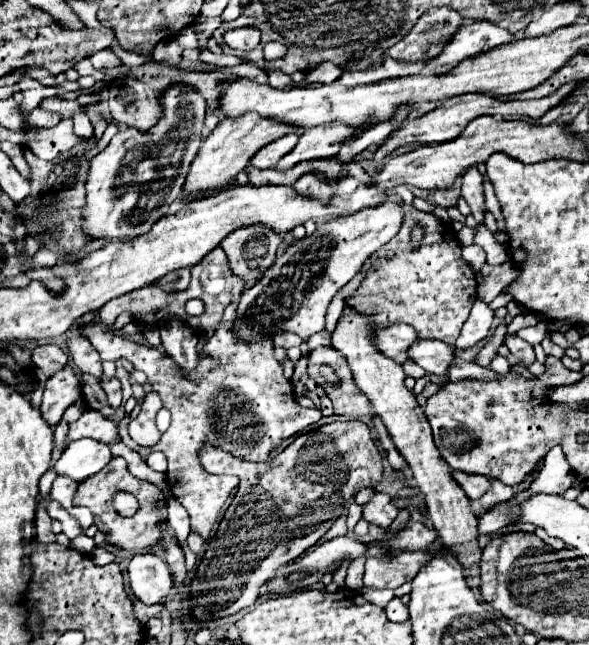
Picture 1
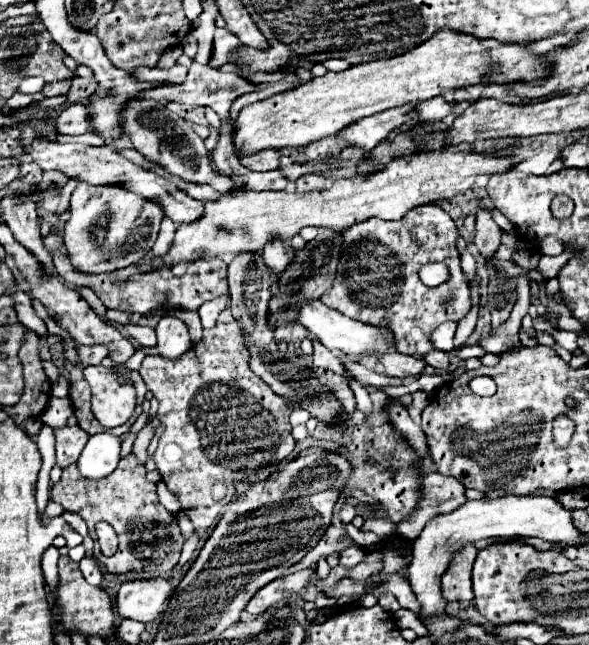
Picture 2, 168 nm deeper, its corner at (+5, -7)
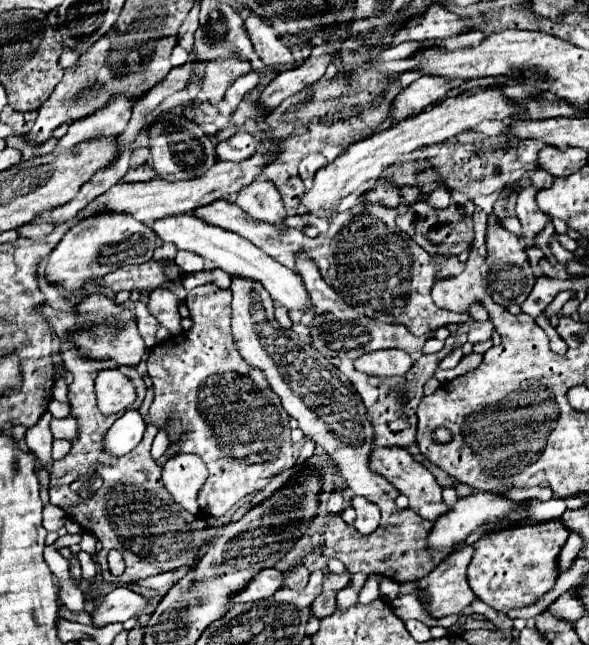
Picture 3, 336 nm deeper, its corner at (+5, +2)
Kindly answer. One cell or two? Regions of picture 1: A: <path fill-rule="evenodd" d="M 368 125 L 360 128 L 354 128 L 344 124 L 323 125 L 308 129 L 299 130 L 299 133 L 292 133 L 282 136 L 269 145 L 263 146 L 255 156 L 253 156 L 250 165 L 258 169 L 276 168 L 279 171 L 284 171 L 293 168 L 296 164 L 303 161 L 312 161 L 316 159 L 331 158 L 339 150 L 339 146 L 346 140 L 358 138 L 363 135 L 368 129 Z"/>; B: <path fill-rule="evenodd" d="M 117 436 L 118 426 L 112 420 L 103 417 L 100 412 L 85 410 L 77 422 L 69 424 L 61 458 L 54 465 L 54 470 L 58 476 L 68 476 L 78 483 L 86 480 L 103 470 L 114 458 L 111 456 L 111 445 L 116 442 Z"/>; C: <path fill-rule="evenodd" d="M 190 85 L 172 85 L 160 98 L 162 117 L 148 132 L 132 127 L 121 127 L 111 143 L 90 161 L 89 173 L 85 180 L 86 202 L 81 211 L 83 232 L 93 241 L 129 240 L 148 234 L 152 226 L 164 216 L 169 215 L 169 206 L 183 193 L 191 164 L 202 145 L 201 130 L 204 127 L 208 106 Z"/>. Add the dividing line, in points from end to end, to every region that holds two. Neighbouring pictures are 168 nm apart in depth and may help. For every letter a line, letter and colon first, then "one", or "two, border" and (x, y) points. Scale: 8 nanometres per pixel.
A: two, border (299, 133), (296, 144), (278, 160), (276, 167)
B: two, border (110, 445), (93, 437), (85, 437), (74, 439), (63, 448)
C: one

